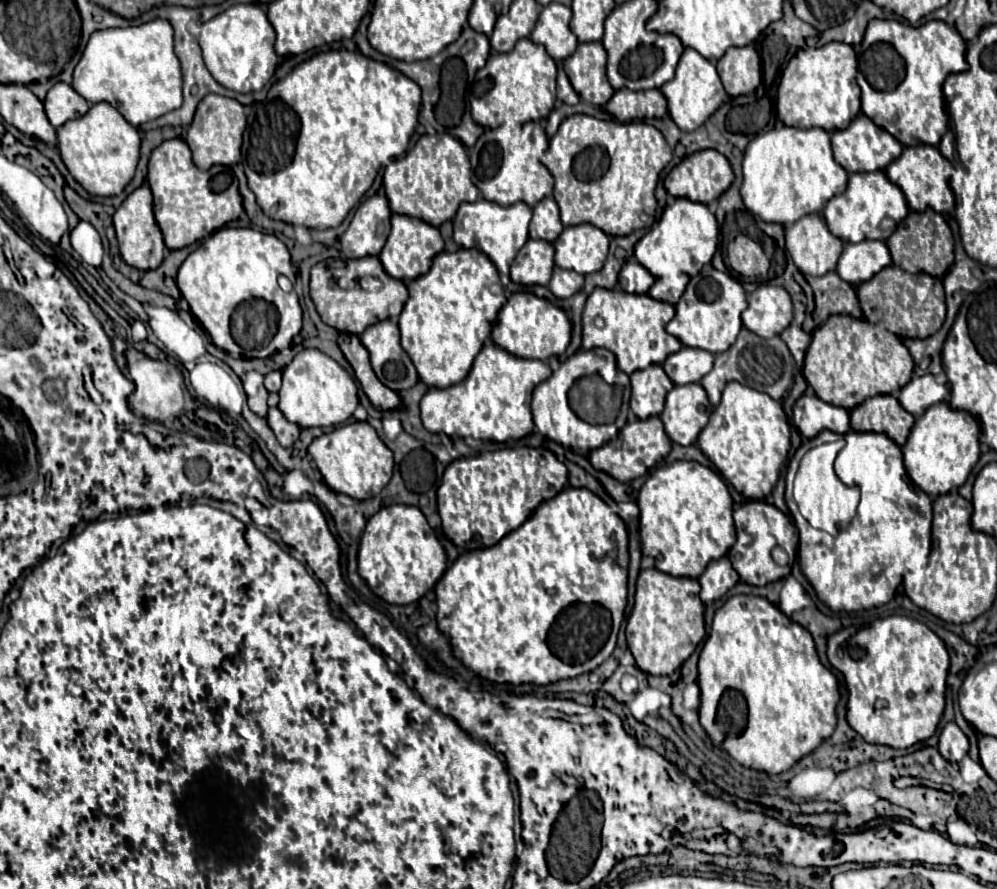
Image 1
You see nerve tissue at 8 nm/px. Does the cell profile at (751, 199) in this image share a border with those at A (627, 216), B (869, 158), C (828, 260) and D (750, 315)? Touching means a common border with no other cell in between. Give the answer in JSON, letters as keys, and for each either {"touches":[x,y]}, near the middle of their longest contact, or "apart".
{"A":"apart","B":{"touches":[833,155]},"C":{"touches":[801,217]},"D":"apart"}

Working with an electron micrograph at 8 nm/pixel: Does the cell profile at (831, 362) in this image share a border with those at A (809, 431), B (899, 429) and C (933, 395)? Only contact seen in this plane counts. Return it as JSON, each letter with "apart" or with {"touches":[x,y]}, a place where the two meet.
{"A":{"touches":[830,403]},"B":{"touches":[872,396]},"C":{"touches":[904,385]}}

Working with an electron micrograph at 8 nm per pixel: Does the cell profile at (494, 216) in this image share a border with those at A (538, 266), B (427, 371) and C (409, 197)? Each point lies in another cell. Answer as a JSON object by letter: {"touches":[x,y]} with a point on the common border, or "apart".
{"A":{"touches":[514,257]},"B":{"touches":[486,257]},"C":{"touches":[462,202]}}

